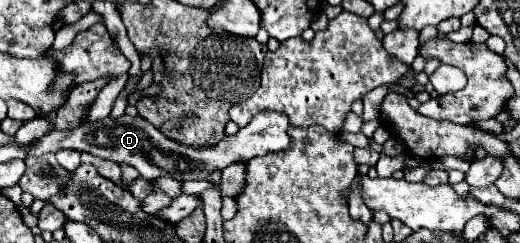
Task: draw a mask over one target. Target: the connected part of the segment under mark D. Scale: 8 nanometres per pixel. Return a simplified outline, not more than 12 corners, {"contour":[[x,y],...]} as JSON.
{"contour":[[258,113],[216,147],[186,147],[142,117],[52,131],[28,155],[60,149],[128,163],[152,181],[290,147],[288,117]]}

